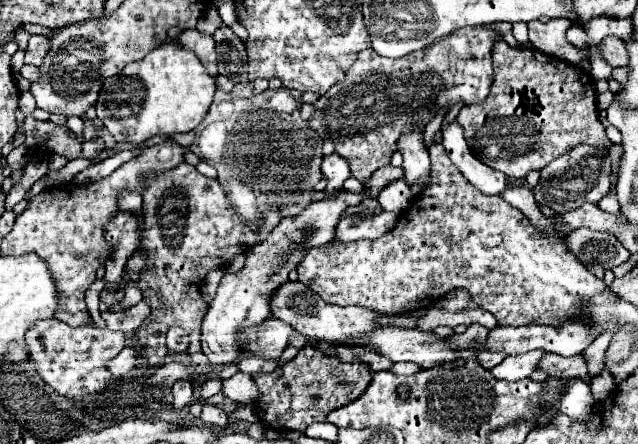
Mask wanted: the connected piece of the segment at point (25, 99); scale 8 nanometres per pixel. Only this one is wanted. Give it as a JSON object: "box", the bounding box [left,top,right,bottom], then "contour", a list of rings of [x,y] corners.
{"box":[18,91,36,116],"contour":[[[29,91],[22,92],[19,96],[18,107],[22,110],[24,116],[30,116],[34,110],[36,110],[36,104],[34,104],[34,96]]]}

